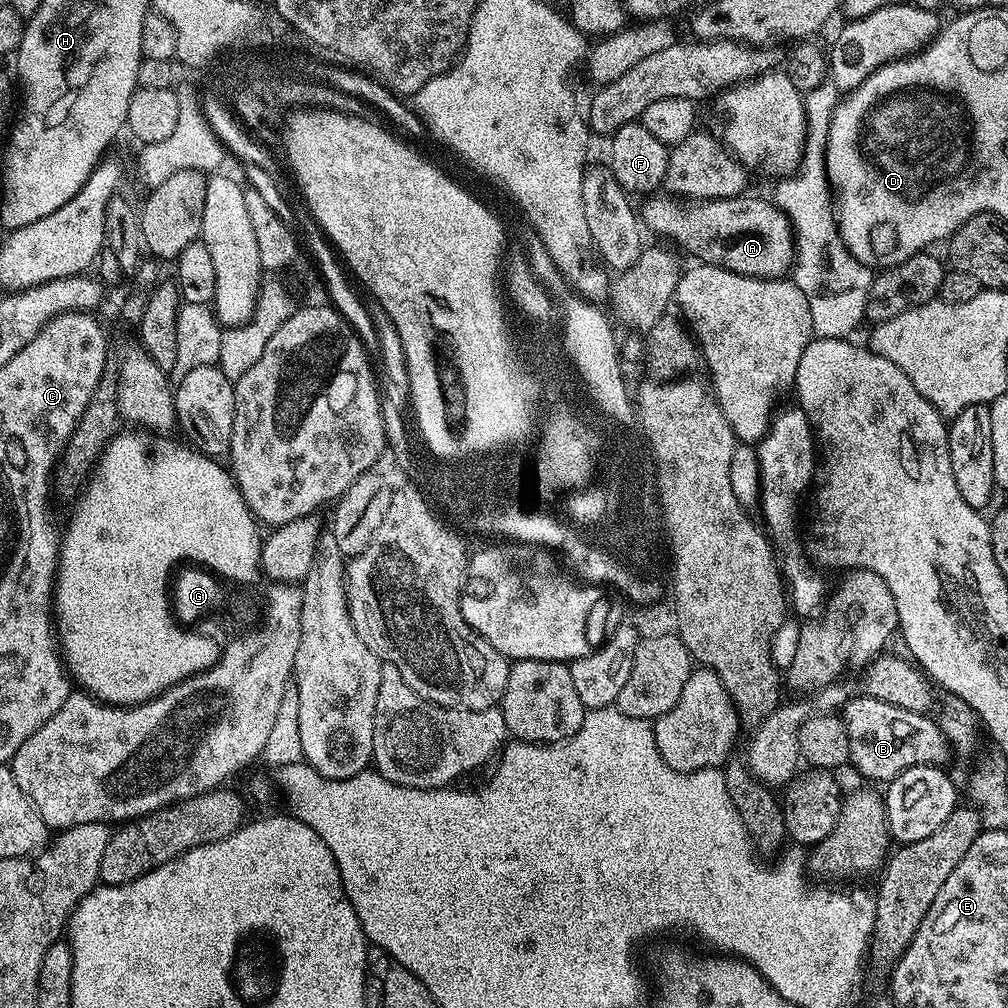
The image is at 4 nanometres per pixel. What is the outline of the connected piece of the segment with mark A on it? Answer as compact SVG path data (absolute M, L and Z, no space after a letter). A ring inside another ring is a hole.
M652 194L644 205L638 208L638 216L643 227L656 236L665 236L673 240L677 249L685 248L702 264L712 264L716 268L725 268L734 274L742 274L759 280L778 280L791 273L796 263L796 233L792 231L792 221L771 199L759 200L756 196L741 194L728 196L724 200L685 200L671 194Z

